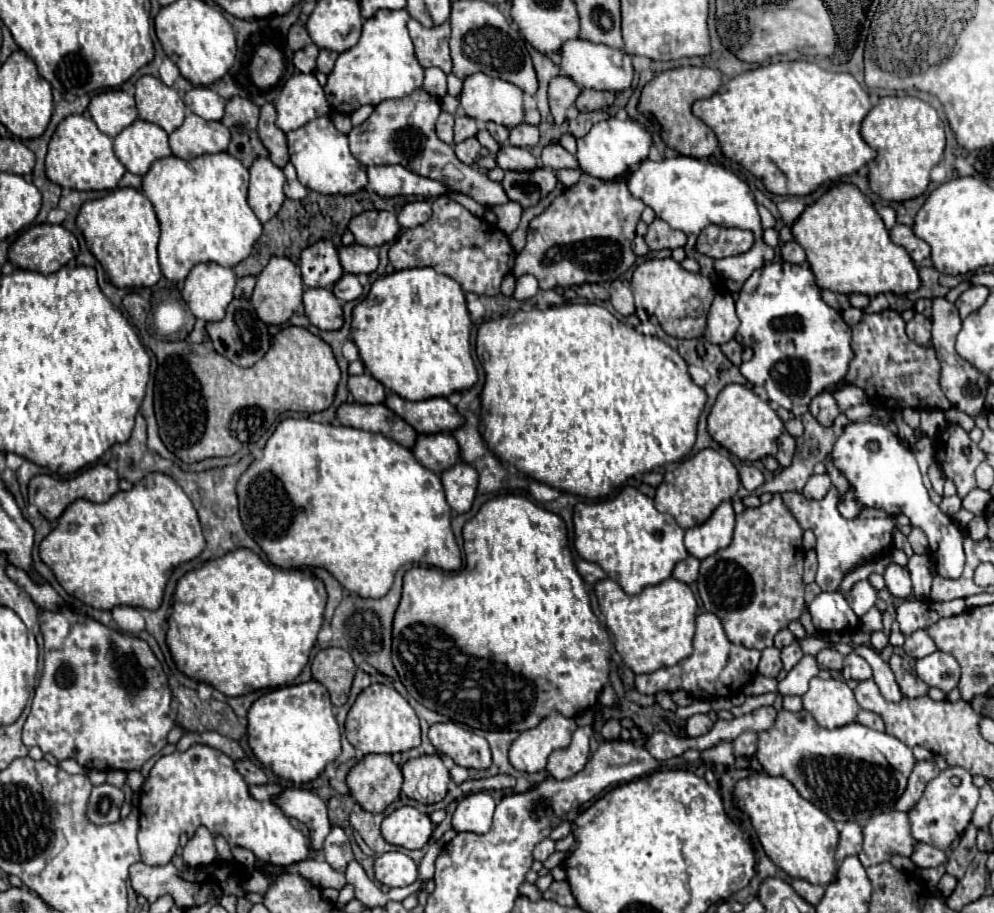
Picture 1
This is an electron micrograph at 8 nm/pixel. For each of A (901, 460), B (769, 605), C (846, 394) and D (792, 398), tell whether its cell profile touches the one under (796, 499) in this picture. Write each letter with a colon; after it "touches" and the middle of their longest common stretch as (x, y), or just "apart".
A: touches (842, 514)
B: touches (792, 512)
C: apart
D: apart

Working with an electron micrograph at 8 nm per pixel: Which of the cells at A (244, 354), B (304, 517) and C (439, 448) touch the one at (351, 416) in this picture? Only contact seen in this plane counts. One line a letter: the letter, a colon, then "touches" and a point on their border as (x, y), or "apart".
A: apart
B: touches (375, 432)
C: touches (415, 441)

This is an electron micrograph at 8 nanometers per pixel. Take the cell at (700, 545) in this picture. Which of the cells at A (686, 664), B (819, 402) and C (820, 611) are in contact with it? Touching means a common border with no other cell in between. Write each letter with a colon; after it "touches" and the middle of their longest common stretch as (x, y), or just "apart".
A: apart
B: apart
C: apart

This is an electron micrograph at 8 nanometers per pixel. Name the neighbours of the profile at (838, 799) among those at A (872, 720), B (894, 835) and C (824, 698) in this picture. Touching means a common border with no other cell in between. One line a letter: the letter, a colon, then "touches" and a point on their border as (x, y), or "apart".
A: touches (869, 726)
B: touches (877, 814)
C: touches (822, 726)

